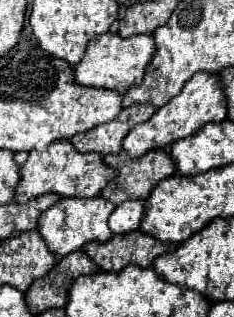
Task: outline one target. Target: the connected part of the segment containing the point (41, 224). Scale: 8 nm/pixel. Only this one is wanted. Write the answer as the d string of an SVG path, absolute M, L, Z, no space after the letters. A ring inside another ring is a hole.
M102 197L94 199L60 199L56 205L46 209L38 219L38 231L44 237L48 249L58 257L64 257L72 251L82 249L88 241L108 241L112 237L108 229L108 215L114 211L114 205Z

